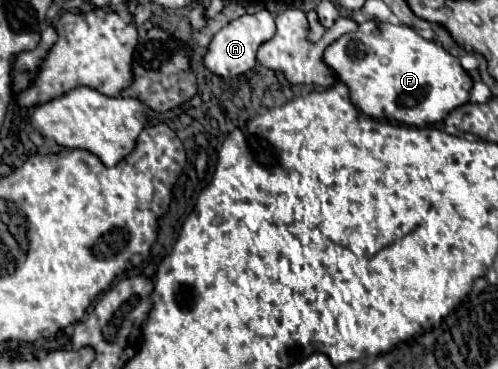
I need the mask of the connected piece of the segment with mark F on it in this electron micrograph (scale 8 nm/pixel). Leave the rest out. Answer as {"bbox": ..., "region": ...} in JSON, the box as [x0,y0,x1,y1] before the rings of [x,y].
{"bbox":[324,20,472,126],"region":[[[368,20],[358,24],[358,30],[344,34],[340,40],[324,50],[324,62],[338,74],[350,90],[354,106],[376,120],[394,120],[408,126],[426,126],[444,120],[454,108],[468,102],[472,80],[460,66],[460,60],[446,52],[440,44],[424,40],[410,26],[396,26],[388,22]]]}

